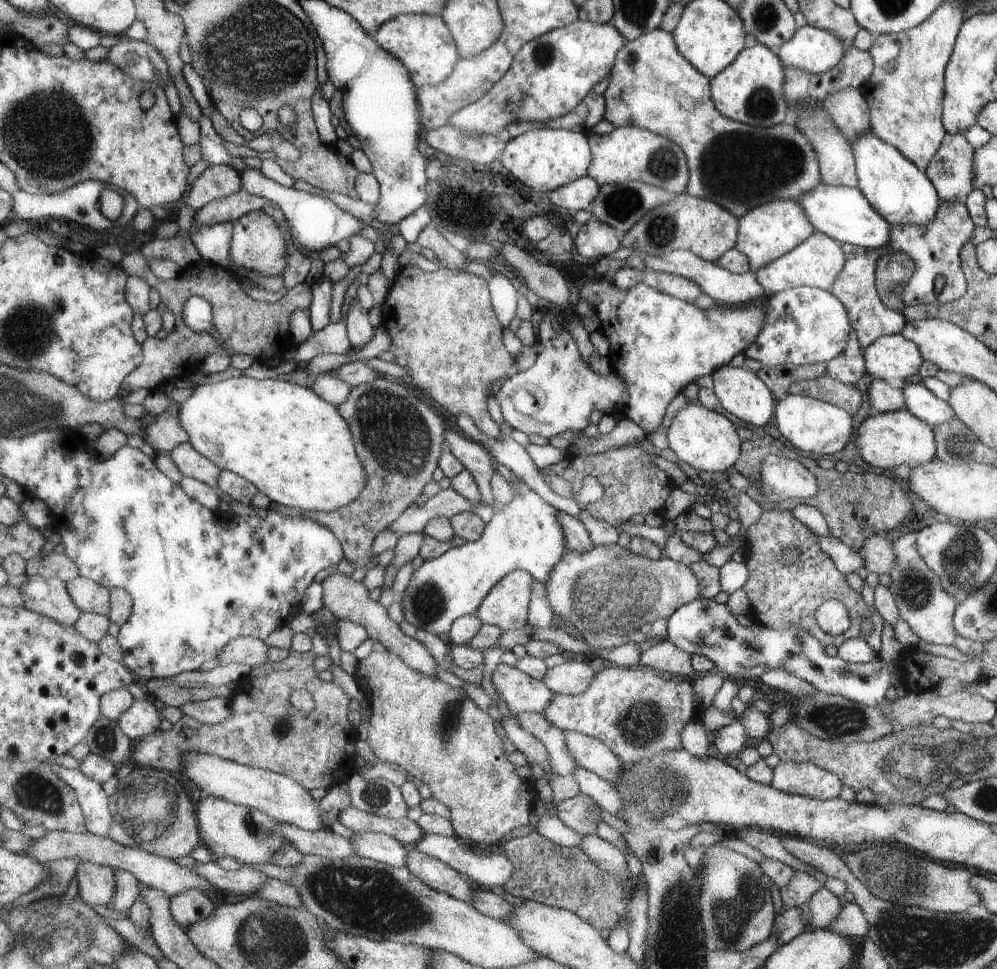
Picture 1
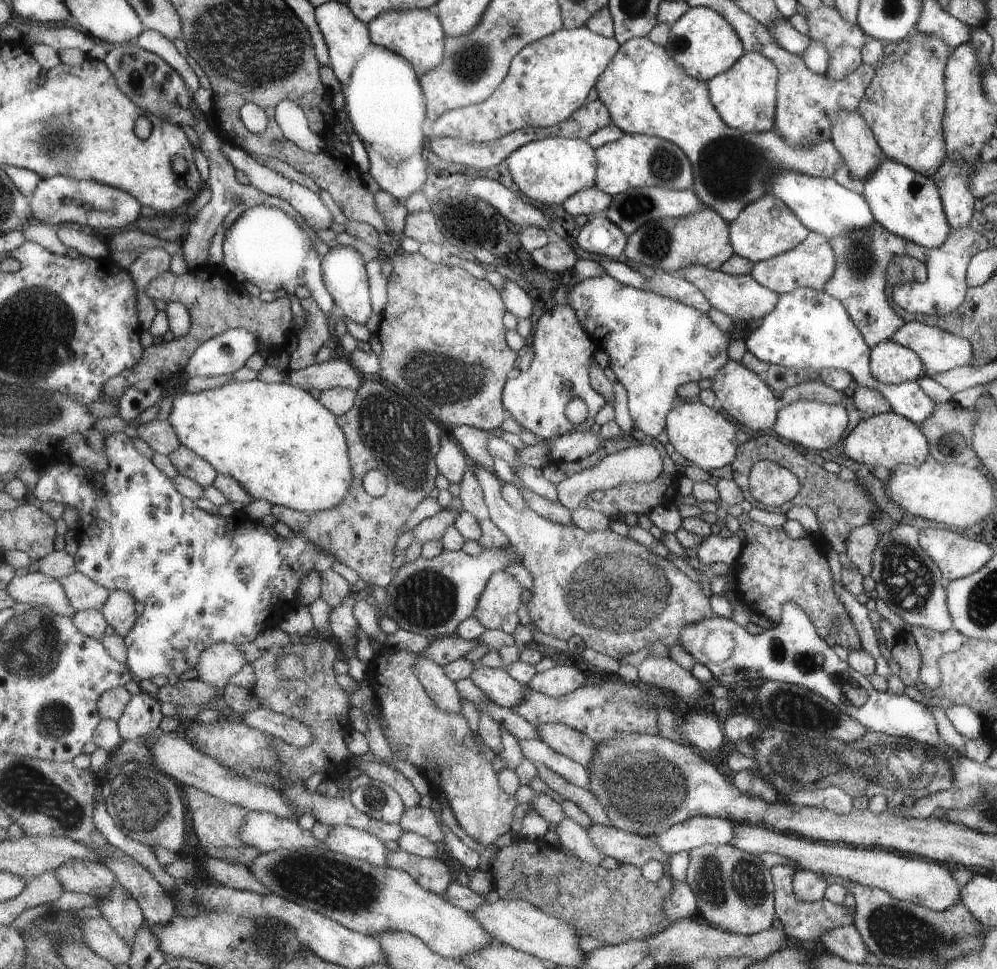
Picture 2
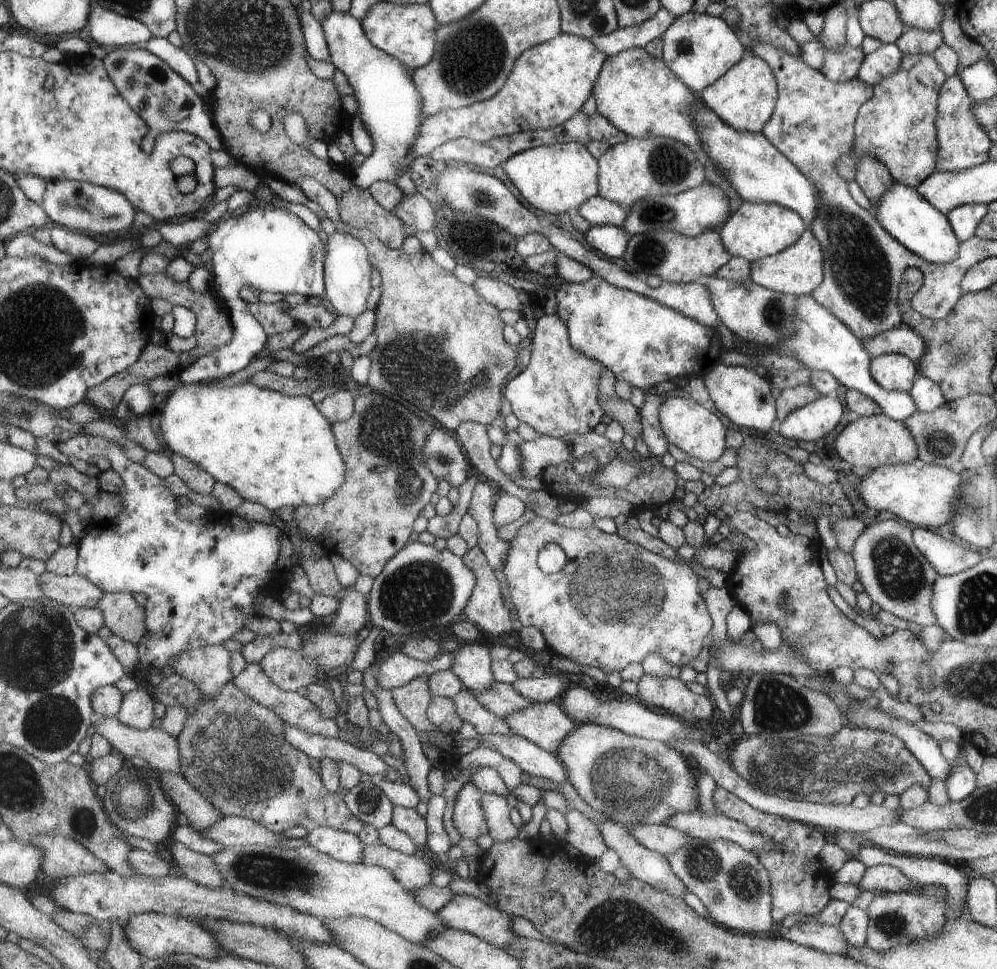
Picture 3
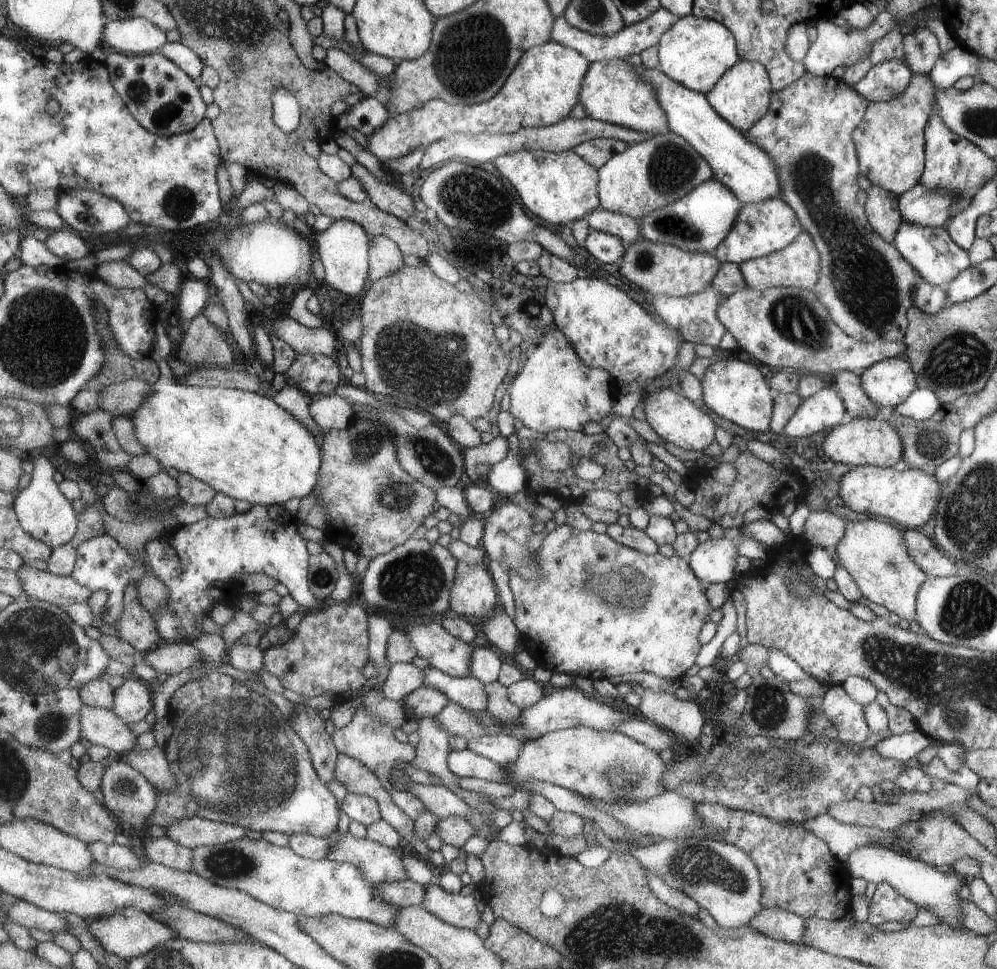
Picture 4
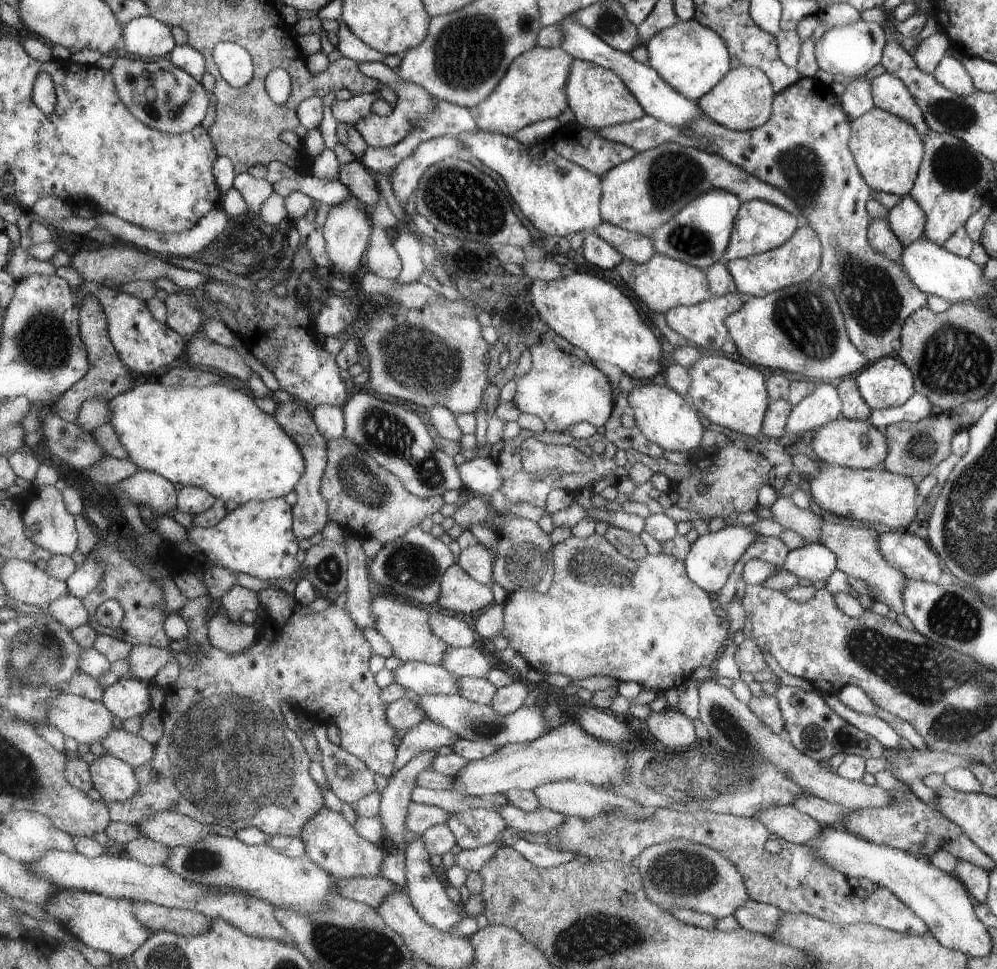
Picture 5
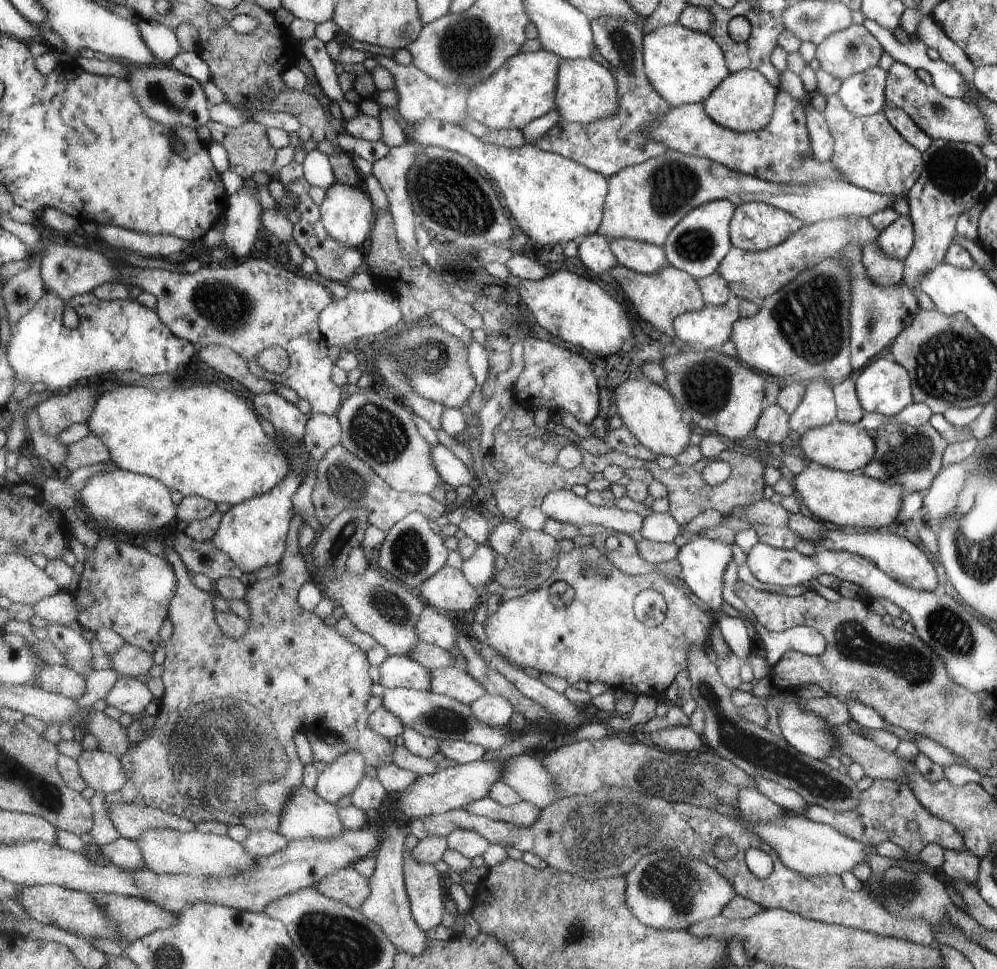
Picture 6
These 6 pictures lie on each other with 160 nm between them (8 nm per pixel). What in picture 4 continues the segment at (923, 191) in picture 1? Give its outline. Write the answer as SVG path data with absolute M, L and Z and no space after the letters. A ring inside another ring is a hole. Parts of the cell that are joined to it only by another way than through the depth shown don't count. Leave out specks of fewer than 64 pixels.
M902 222L893 235L892 244L927 283L944 289L961 271L971 266L969 253L951 240L945 227L920 227Z

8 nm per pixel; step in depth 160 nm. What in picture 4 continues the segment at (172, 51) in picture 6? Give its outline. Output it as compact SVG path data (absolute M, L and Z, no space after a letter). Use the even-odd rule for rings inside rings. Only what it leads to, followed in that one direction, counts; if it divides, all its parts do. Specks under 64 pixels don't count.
M145 17L108 20L104 32L104 44L125 53L157 53L167 43L165 31Z

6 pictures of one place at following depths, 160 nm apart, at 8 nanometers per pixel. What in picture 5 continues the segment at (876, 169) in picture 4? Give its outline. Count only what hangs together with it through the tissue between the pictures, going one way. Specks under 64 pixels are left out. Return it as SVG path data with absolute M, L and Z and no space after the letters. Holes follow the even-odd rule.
M876 107L850 122L850 152L867 187L897 197L908 195L922 163L922 137L915 126L901 116L893 116Z

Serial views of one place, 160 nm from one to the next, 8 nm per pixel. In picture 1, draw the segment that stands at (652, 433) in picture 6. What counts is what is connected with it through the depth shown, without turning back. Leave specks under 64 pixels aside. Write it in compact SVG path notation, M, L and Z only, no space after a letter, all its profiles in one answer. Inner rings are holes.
M687 401L686 406L675 412L670 422L671 425L667 428L668 448L683 466L687 464L695 472L724 473L739 459L741 440L737 438L733 424L725 416L705 409L696 401Z

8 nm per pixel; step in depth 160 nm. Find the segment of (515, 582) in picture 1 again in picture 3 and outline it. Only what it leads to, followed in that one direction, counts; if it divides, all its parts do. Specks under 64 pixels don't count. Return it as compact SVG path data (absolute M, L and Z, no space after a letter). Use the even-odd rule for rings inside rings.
M473 546L465 556L461 557L463 558L463 564L478 578L476 587L471 592L470 602L467 603L465 610L462 612L463 617L471 620L481 630L491 634L493 637L507 634L513 628L512 614L507 609L507 606L505 606L499 578L495 574L495 569L491 566L486 552L483 552L483 549L479 546Z

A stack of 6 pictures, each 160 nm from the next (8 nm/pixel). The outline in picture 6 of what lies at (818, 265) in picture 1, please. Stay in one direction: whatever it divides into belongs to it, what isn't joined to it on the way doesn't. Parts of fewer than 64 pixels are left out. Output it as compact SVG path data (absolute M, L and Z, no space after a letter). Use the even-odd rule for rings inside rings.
M839 217L803 224L782 243L762 251L744 251L731 246L714 271L727 281L731 295L758 302L785 286L801 271L821 263L825 258L837 256L843 247L858 245L862 250L864 244L877 240L879 233L867 217Z

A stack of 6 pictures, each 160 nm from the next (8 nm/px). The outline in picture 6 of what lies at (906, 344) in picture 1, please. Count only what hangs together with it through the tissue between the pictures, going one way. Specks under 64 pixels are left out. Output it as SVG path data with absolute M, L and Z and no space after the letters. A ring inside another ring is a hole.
M878 358L855 378L854 389L866 413L891 416L913 402L910 376L895 361Z

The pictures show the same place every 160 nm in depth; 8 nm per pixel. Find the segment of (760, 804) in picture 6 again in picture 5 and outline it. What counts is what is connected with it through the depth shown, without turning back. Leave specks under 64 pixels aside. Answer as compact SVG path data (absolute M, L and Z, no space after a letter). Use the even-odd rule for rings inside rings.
M790 805L767 808L759 812L759 816L754 816L754 819L765 825L771 835L792 844L805 844L807 840L813 840L813 836L819 836L825 828L817 820L812 820Z

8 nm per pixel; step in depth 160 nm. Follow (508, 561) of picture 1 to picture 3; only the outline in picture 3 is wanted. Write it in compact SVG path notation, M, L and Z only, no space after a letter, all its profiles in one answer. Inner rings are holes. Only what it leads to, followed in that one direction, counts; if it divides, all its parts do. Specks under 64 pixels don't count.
M413 541L406 544L389 563L381 575L374 579L368 597L370 625L379 626L384 634L392 633L397 636L428 637L437 642L457 641L452 630L453 624L463 617L463 610L470 602L471 592L476 587L477 577L465 564L463 558L451 552L448 548L437 550L433 545Z

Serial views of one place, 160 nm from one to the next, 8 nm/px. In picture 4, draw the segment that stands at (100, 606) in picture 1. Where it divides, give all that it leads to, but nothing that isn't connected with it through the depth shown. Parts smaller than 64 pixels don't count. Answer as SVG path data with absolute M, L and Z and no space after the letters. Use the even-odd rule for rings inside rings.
M25 563L17 571L21 579L25 596L63 607L73 603L82 603L94 594L84 587L73 575L57 576L48 570L42 571Z

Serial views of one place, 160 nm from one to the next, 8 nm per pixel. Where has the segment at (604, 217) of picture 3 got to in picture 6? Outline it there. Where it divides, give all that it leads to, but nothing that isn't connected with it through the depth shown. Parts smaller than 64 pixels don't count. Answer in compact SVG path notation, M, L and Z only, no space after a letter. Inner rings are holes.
M609 238L609 240L611 240L613 252L619 259L619 265L626 269L631 269L633 272L650 275L659 272L663 266L668 264L663 249L660 246L626 238Z

